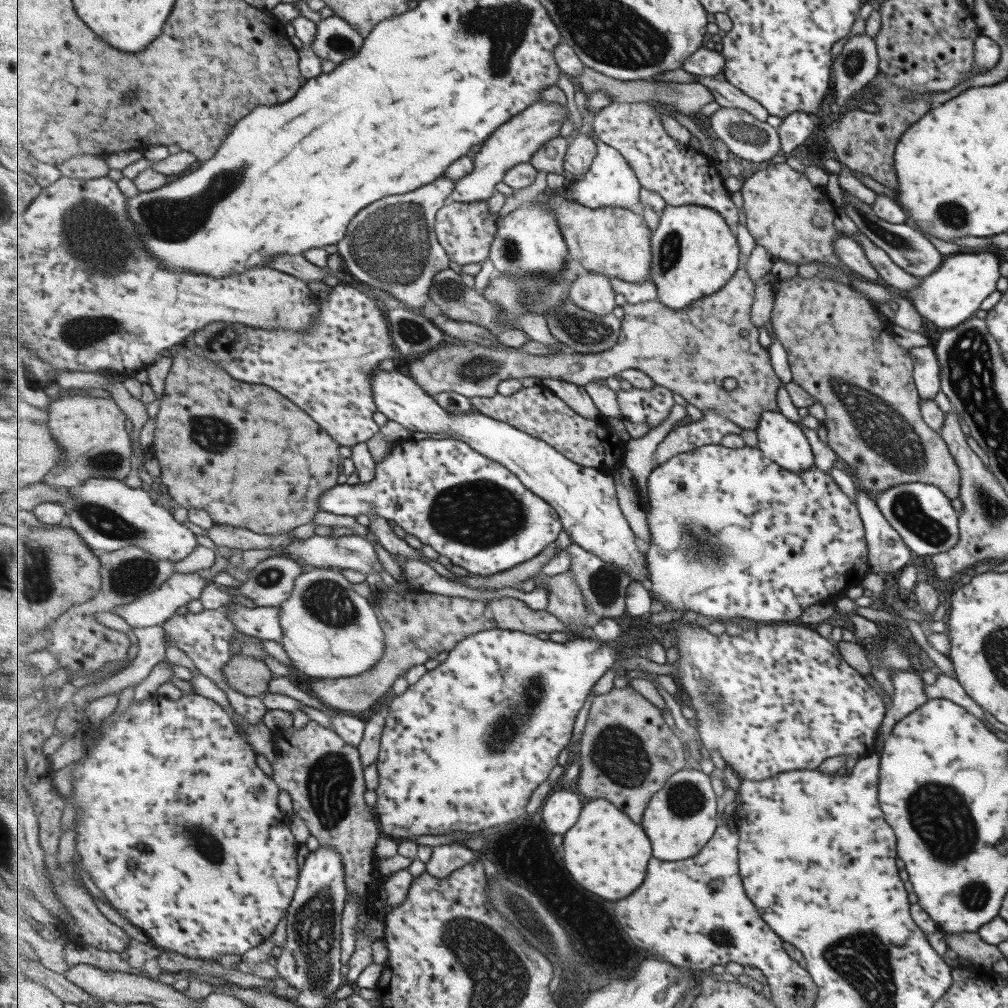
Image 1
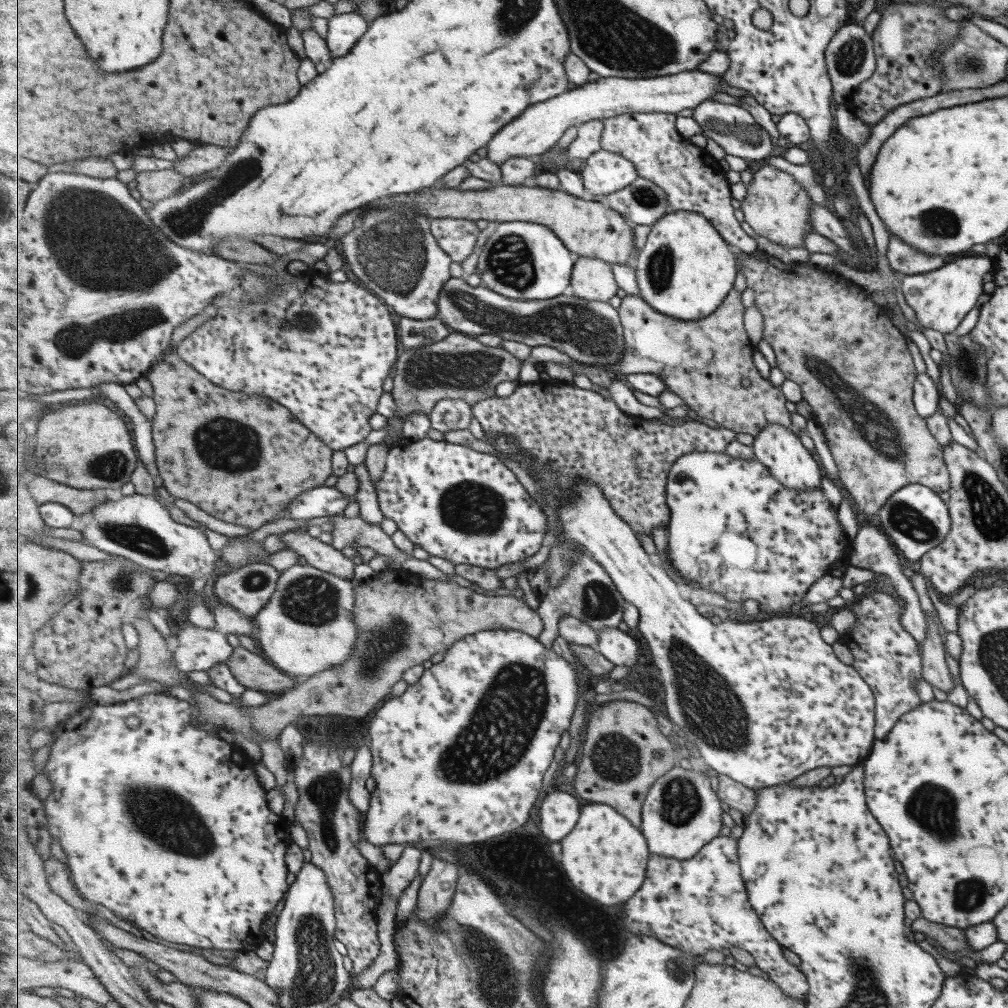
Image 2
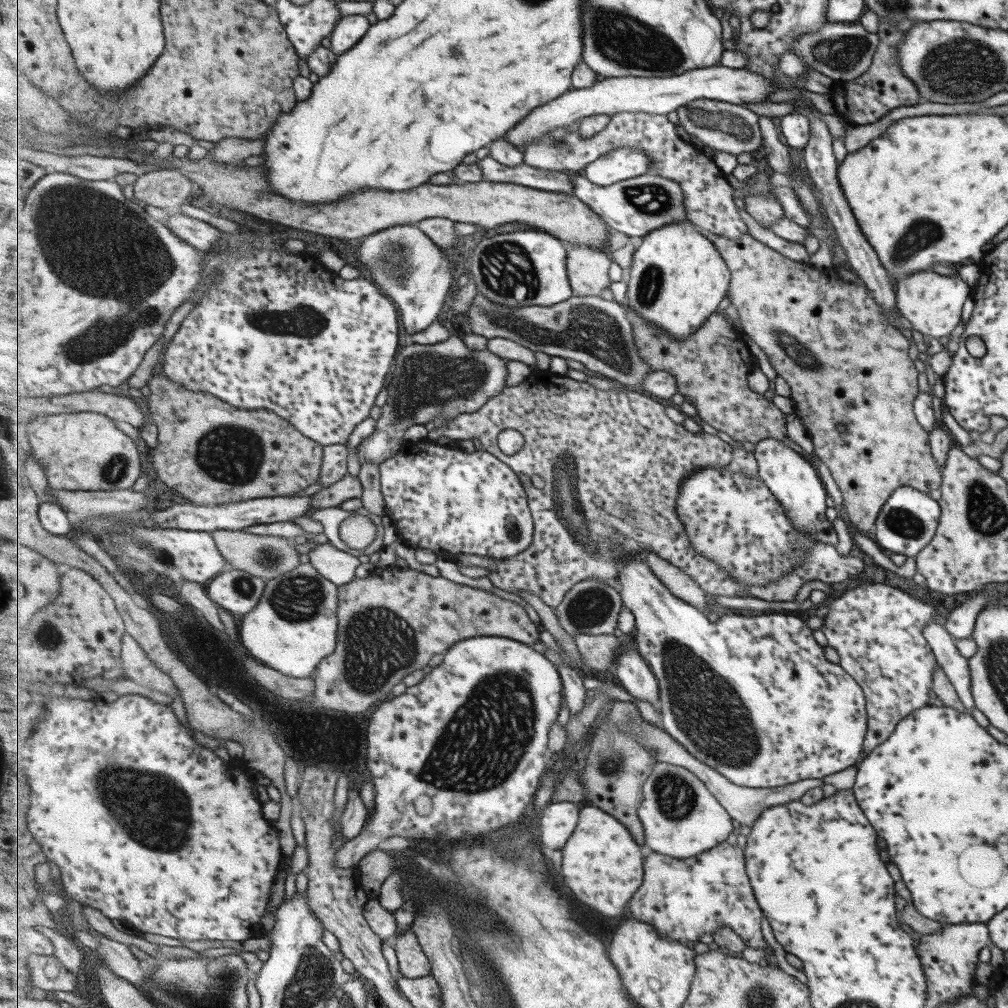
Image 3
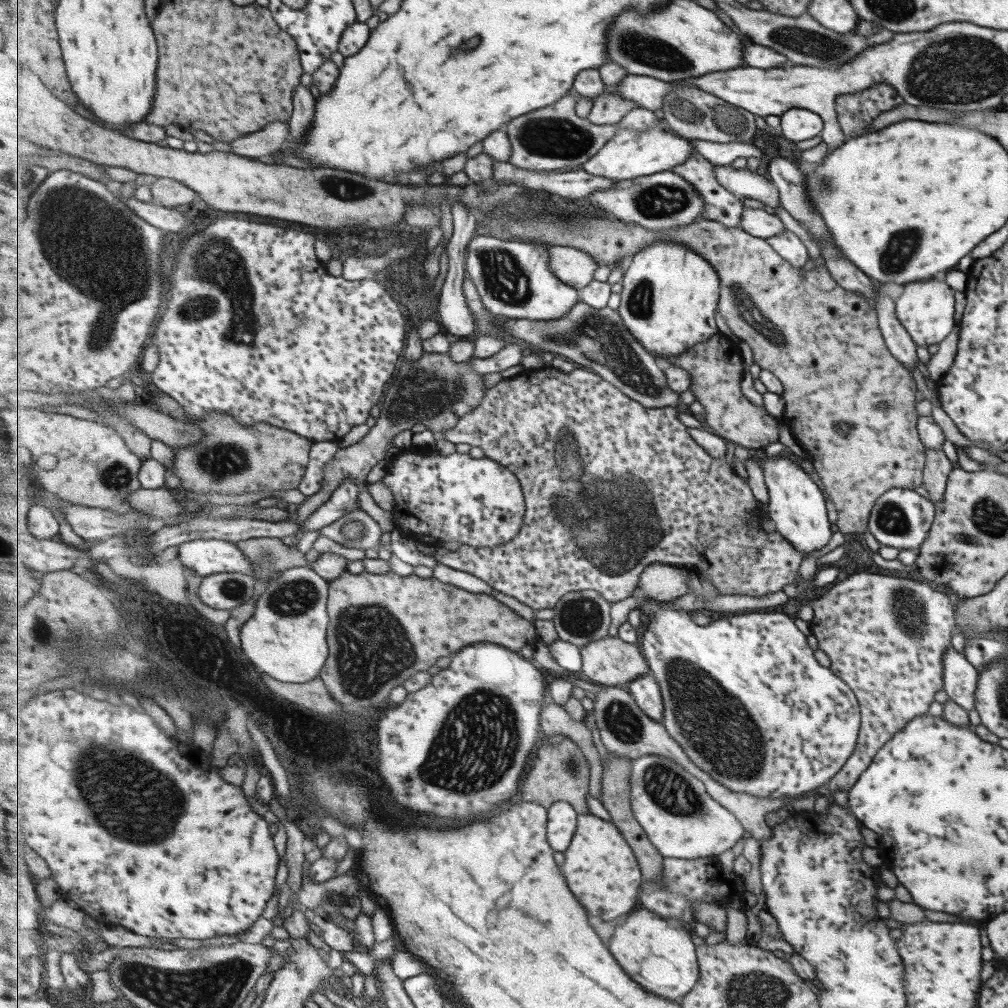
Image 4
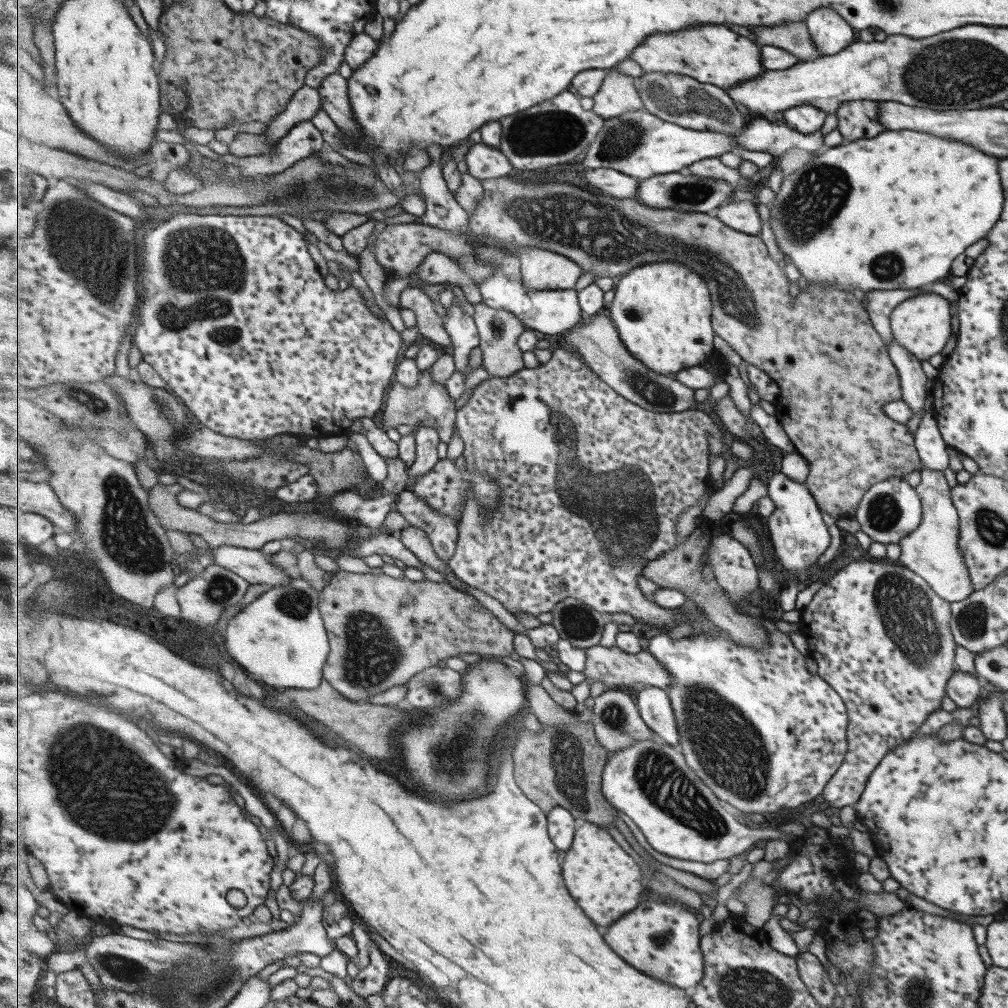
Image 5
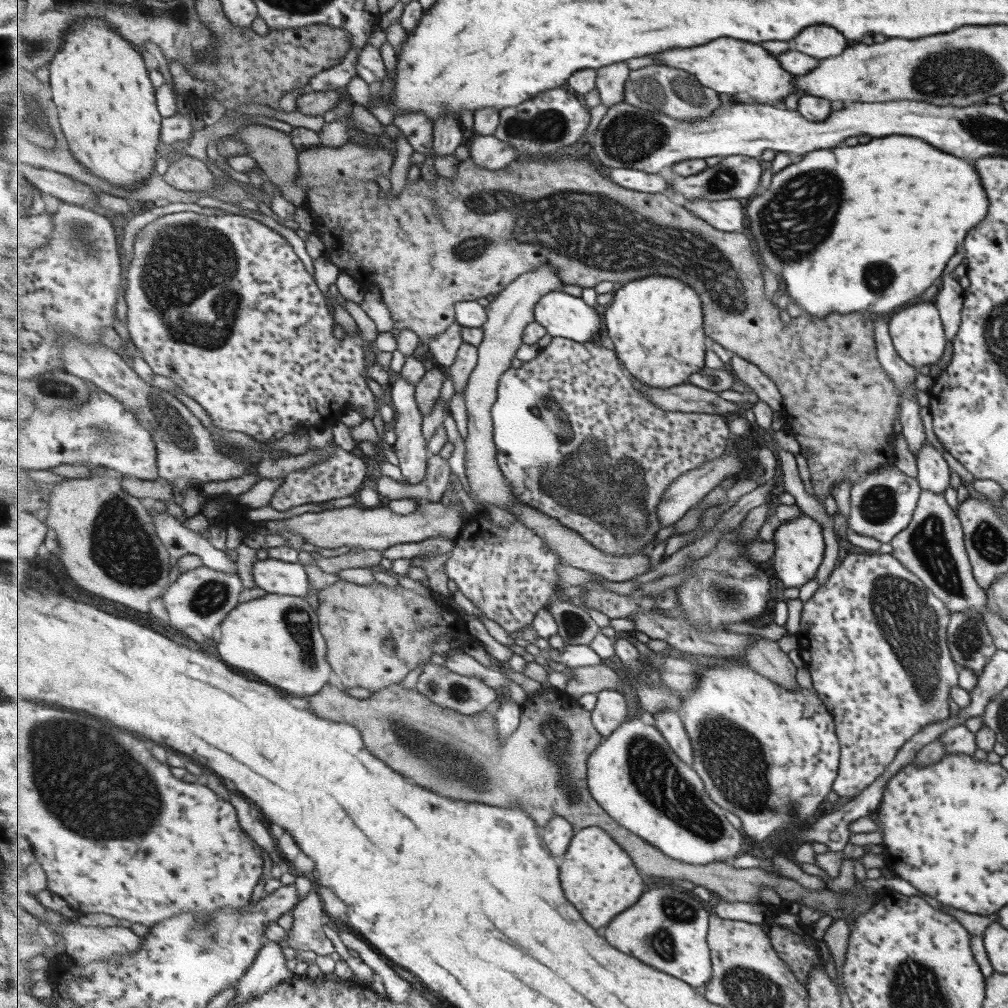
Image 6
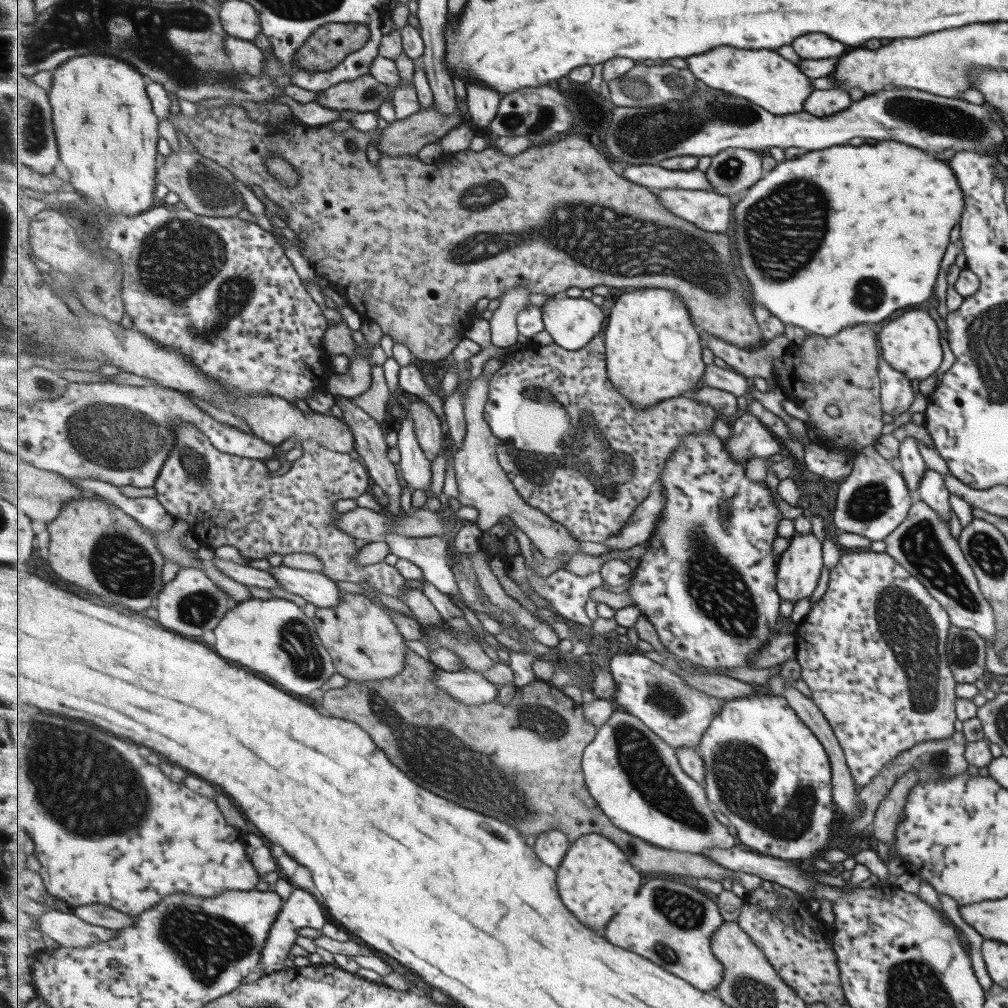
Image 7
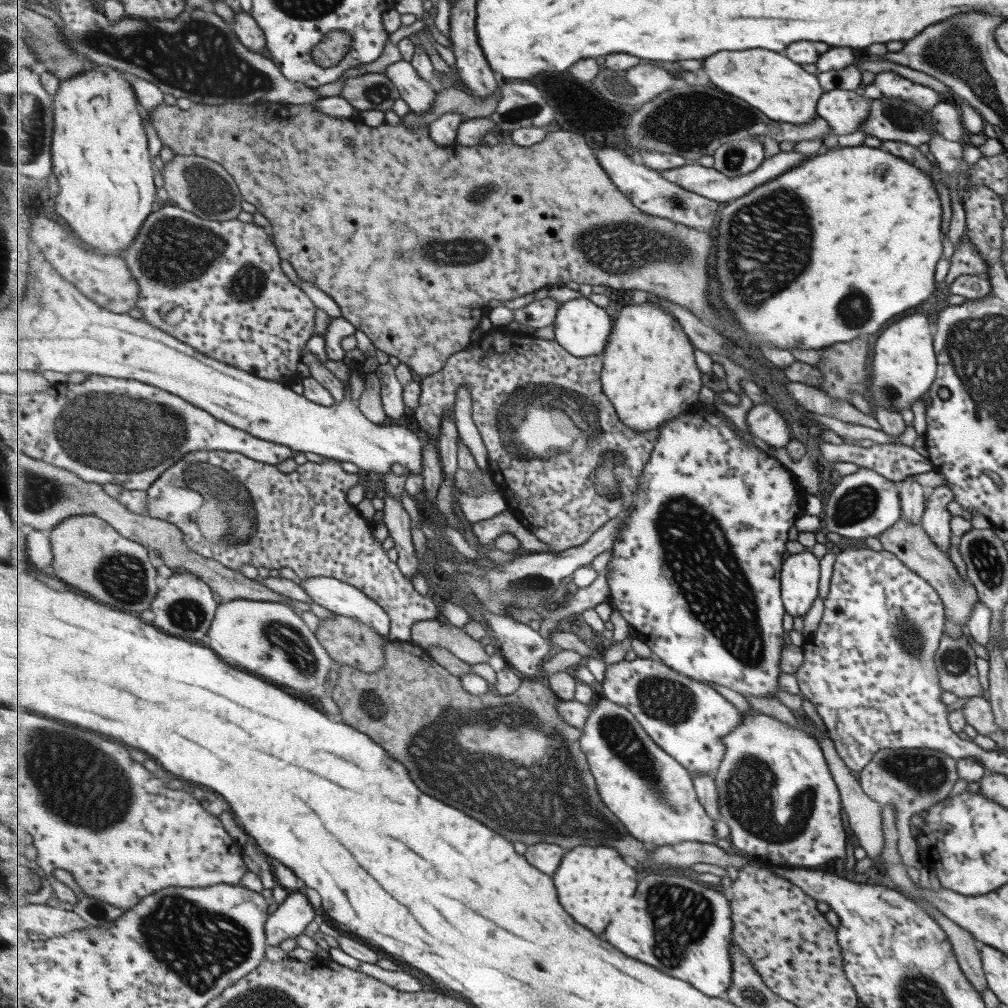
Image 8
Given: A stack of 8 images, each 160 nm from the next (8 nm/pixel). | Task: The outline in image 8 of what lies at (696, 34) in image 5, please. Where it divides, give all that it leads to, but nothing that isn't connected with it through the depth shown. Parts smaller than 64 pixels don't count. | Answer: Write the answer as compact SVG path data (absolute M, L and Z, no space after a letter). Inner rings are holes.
M751 50L751 52L719 52L719 56L711 56L703 62L703 68L707 74L701 74L703 78L709 78L715 88L719 88L729 94L739 96L751 106L762 110L768 117L782 123L802 125L810 123L817 116L817 102L824 91L818 83L818 77L799 68L790 58L783 56L781 52L772 50Z

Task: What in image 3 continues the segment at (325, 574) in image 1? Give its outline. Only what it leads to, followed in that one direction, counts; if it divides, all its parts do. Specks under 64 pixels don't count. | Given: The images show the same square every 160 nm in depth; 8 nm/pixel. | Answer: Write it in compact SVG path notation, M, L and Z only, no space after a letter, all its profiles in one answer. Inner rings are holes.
M310 562L267 580L267 586L255 610L238 619L242 644L250 656L290 677L314 676L323 659L331 656L338 647L340 592L332 580L325 578Z

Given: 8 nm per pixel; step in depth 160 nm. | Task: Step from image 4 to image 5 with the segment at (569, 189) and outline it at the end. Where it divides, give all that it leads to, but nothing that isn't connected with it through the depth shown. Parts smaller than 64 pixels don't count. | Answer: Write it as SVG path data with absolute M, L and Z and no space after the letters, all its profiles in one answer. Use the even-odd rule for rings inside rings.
M613 168L585 169L586 182L617 198L636 196L641 180Z

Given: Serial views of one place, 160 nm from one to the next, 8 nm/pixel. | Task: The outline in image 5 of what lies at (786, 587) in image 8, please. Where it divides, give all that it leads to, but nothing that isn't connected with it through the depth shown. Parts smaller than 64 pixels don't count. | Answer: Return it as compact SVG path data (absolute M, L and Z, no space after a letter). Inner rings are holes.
M781 471L770 478L767 488L767 496L775 501L775 512L768 518L768 528L778 564L786 570L787 576L802 573L829 547L829 534L821 520L819 504L802 483L793 482Z

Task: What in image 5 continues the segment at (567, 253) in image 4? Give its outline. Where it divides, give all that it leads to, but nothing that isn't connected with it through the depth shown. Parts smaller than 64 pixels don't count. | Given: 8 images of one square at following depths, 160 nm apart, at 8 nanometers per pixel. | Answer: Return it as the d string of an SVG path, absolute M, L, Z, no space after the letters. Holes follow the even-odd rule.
M521 247L521 278L527 292L537 290L575 289L583 268L568 256L545 250L543 247Z

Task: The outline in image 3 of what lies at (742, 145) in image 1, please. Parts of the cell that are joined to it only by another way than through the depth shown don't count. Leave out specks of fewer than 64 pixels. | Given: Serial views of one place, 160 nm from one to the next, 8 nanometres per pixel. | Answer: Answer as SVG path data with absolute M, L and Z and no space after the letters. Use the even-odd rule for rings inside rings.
M699 99L674 111L679 125L684 130L701 140L705 146L710 146L717 151L739 156L743 152L751 154L764 144L760 114L753 112L745 104L738 105L721 100Z

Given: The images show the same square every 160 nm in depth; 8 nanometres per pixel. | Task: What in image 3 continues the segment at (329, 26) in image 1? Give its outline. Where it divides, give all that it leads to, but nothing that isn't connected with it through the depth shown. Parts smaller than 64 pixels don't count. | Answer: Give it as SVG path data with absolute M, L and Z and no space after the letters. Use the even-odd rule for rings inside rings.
M365 15L342 16L330 36L331 49L337 55L351 50L370 29L370 20Z

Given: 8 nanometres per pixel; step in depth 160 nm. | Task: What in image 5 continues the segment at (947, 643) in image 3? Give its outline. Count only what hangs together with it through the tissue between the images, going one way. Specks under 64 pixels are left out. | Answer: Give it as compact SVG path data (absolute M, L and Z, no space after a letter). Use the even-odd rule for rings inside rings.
M954 669L946 682L945 696L958 708L971 706L982 688L981 681L977 675Z

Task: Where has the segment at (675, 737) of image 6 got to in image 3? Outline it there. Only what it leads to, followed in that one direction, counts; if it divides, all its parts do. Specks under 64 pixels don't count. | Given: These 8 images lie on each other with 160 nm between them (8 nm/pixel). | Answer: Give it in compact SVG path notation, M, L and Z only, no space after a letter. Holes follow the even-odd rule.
M623 649L616 658L614 674L634 698L651 704L660 698L660 680L639 650Z

